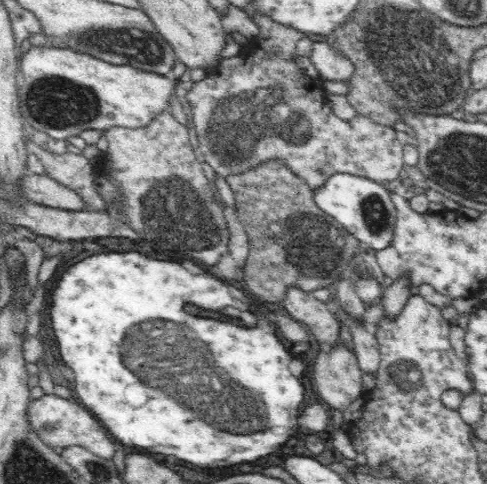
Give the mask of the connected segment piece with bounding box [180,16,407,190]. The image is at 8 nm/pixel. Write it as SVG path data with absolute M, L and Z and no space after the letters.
M258 16L255 23L260 32L241 45L242 49L237 55L220 58L205 79L192 82L188 92L181 93L183 109L188 114L188 126L192 126L192 134L196 134L196 154L204 158L203 166L208 166L208 170L213 168L216 174L226 178L276 159L294 169L296 176L312 190L319 188L336 173L362 175L385 185L396 180L400 170L407 167L403 159L404 147L392 126L378 124L369 116L358 114L341 122L330 109L327 94L321 88L321 80L302 74L296 58L309 57L315 43L310 34L279 24L267 16Z

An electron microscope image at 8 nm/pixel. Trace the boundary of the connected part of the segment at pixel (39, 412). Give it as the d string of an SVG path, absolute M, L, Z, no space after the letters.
M55 394L44 395L40 399L32 400L28 406L28 419L30 425L34 427L37 438L42 439L48 446L83 446L92 454L104 458L107 461L113 461L118 444L114 444L114 438L105 430L101 422L88 411L84 406L79 406L74 401L68 401L58 397Z

